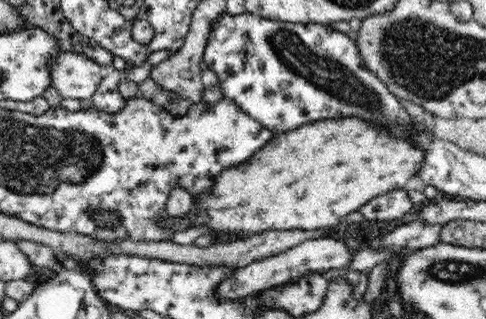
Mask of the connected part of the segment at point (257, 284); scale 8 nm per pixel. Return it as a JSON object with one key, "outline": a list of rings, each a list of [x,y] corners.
{"outline":[[[330,237],[305,241],[281,254],[265,258],[262,261],[252,262],[246,267],[237,268],[228,280],[218,284],[215,291],[222,300],[242,299],[248,294],[252,295],[260,290],[268,290],[274,286],[297,282],[302,276],[306,277],[309,273],[322,273],[331,269],[342,269],[350,266],[352,256],[351,250],[345,242]]]}

